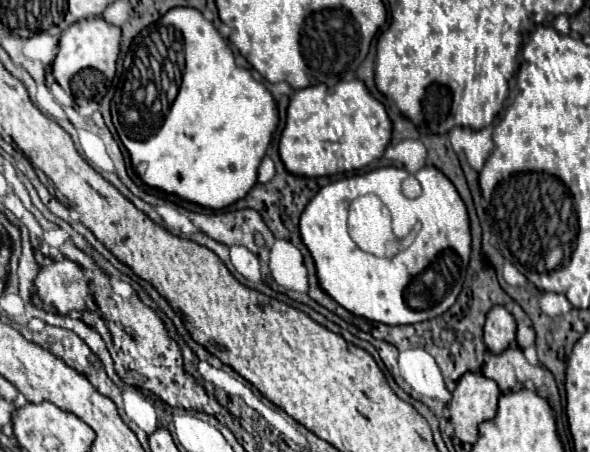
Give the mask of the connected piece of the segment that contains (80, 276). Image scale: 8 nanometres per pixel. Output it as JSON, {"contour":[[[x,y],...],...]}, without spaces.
{"contour":[[[68,258],[44,266],[36,278],[36,288],[42,302],[56,308],[60,314],[68,314],[72,310],[82,312],[90,298],[84,270]]]}

